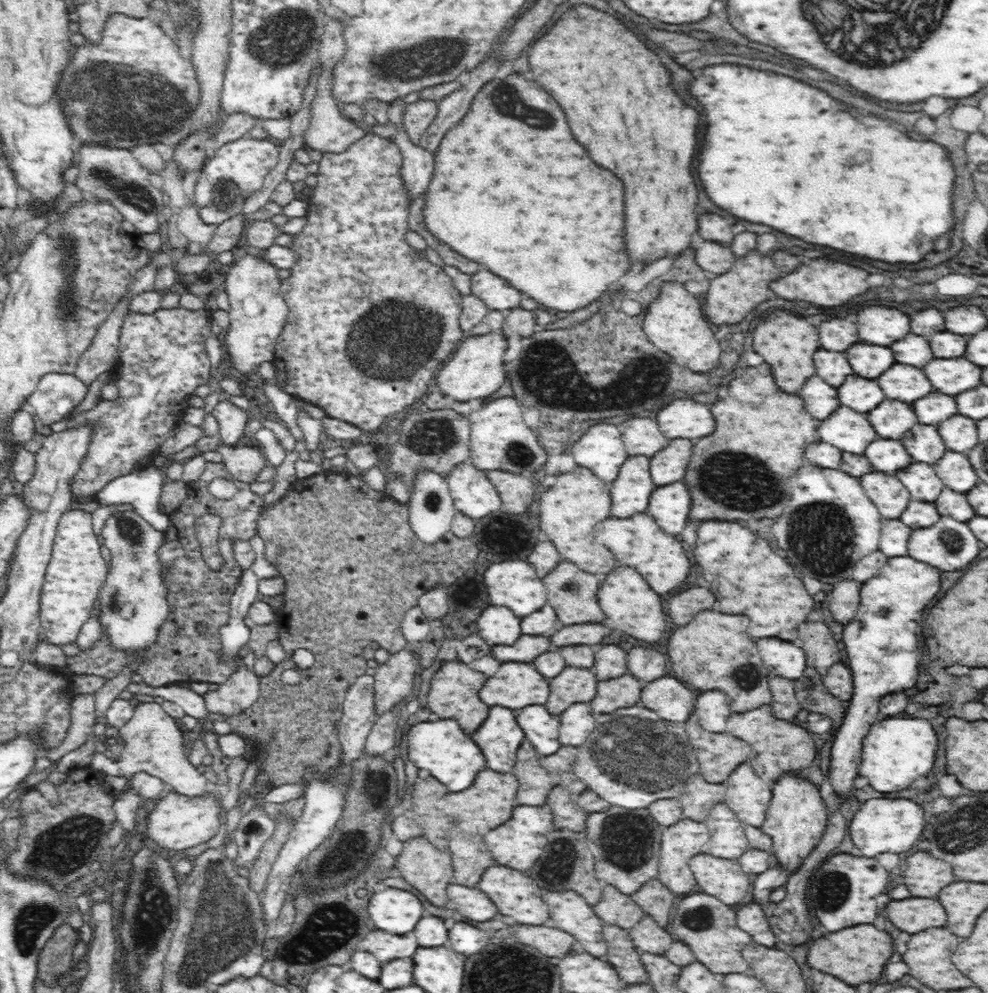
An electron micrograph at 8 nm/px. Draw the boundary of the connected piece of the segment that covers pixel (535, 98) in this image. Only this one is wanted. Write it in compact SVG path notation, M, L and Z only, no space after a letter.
M517 72L505 78L493 78L477 92L470 106L470 112L442 137L439 147L434 152L434 170L424 194L423 221L425 228L445 242L454 252L462 254L464 259L486 266L496 277L500 277L519 292L524 292L536 302L540 302L542 308L572 312L600 298L608 290L608 286L616 282L620 276L624 276L630 268L630 262L626 262L626 248L622 246L622 222L624 222L622 182L618 182L618 178L608 170L594 166L590 156L584 154L582 146L574 142L560 106L554 102L554 98L550 98L548 92L542 90L542 86L530 80L532 76Z

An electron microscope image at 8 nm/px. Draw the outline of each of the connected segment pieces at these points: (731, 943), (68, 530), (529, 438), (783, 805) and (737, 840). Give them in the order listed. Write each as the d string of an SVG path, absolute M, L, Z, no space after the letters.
M696 890L684 896L666 926L676 941L688 945L696 961L714 974L749 973L749 967L741 955L742 949L752 942L752 937L737 925L737 912L714 896Z
M70 510L66 512L57 527L57 535L53 543L51 559L45 570L39 617L41 618L42 637L50 644L56 644L56 646L61 647L76 642L82 624L92 616L109 566L102 558L100 542L98 542L97 536L94 535L92 513L84 510Z
M498 398L483 404L477 411L467 416L470 423L470 457L468 462L476 469L482 472L493 472L494 470L502 470L505 473L520 474L529 477L534 470L544 465L547 460L547 452L542 448L539 439L526 426L523 410L514 398Z
M786 773L772 784L773 797L770 800L761 829L768 837L772 838L772 852L787 872L798 872L806 858L818 846L822 835L827 829L826 803L820 795L819 787L800 777L797 773Z
M725 802L713 806L705 824L712 836L710 855L734 861L751 848L744 824Z

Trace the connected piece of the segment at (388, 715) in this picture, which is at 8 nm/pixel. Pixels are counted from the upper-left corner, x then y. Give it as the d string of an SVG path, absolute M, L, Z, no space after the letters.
M387 710L382 713L372 725L371 732L366 738L366 746L364 752L368 755L382 755L392 757L392 748L398 736L397 717L394 712Z

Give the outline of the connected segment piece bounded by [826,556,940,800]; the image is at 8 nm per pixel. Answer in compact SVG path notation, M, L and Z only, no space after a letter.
M906 556L906 558L889 558L888 562L886 562L886 566L883 566L868 582L864 582L861 585L860 589L860 604L859 609L857 610L856 616L852 618L852 620L845 625L843 628L843 637L842 642L844 642L846 656L848 656L848 667L851 672L851 680L853 682L853 695L852 700L847 702L847 711L844 716L844 722L842 722L842 726L837 730L834 734L834 740L832 741L832 753L830 756L830 767L828 774L828 781L832 785L833 792L838 795L838 797L842 797L842 799L846 800L848 796L851 796L851 793L854 791L853 782L856 777L858 777L858 768L861 761L861 753L863 748L863 740L864 736L868 734L868 730L870 730L870 726L876 722L874 718L876 718L876 714L878 714L878 706L880 702L880 698L884 697L888 693L898 693L902 692L902 690L906 688L911 688L916 684L916 680L918 680L918 674L920 674L920 654L924 652L922 648L924 648L924 642L914 634L914 632L910 632L908 630L908 622L918 622L918 620L924 620L924 610L930 606L930 602L938 596L938 592L940 592L940 570L934 570L932 566L926 566L926 564L922 564L919 560L912 560L910 556Z

